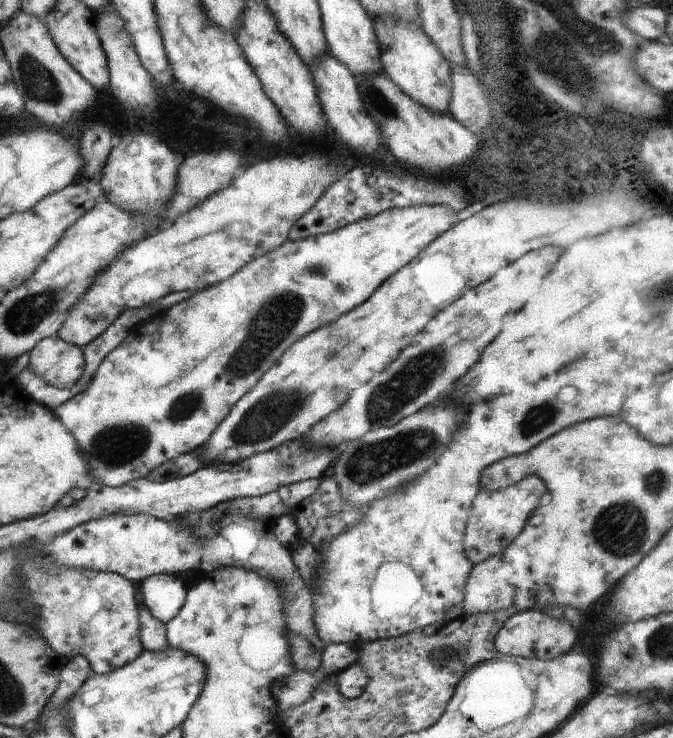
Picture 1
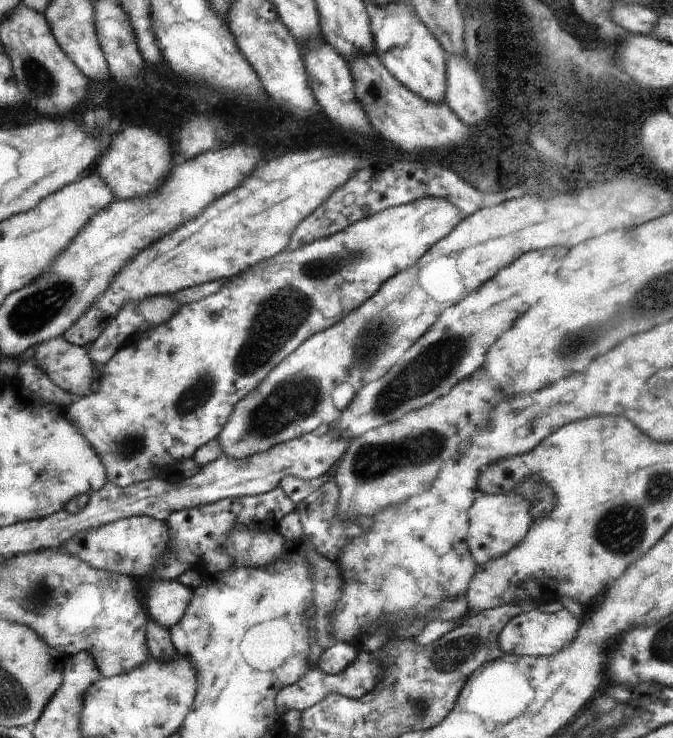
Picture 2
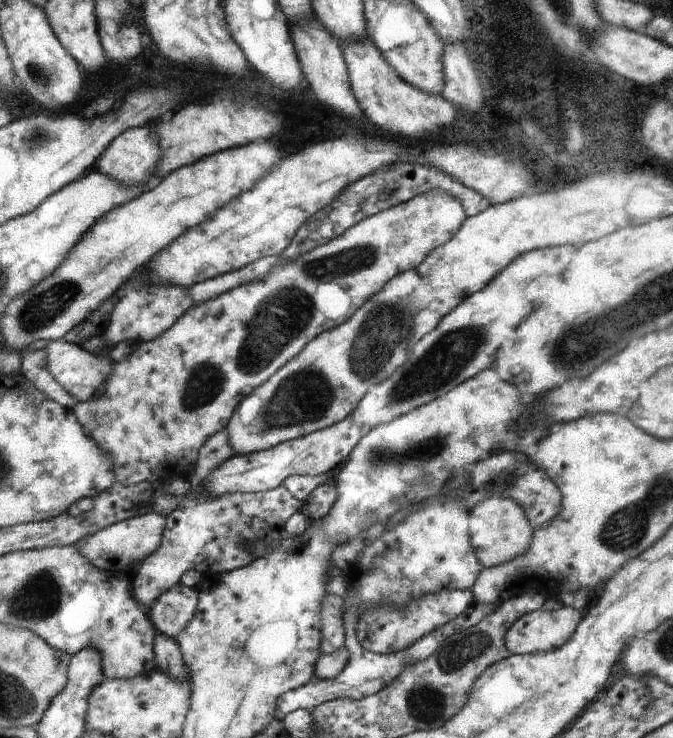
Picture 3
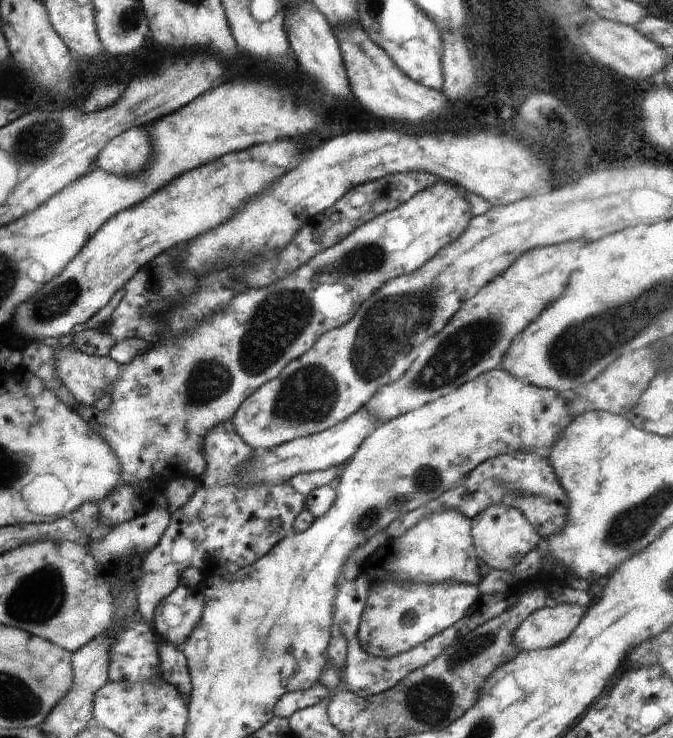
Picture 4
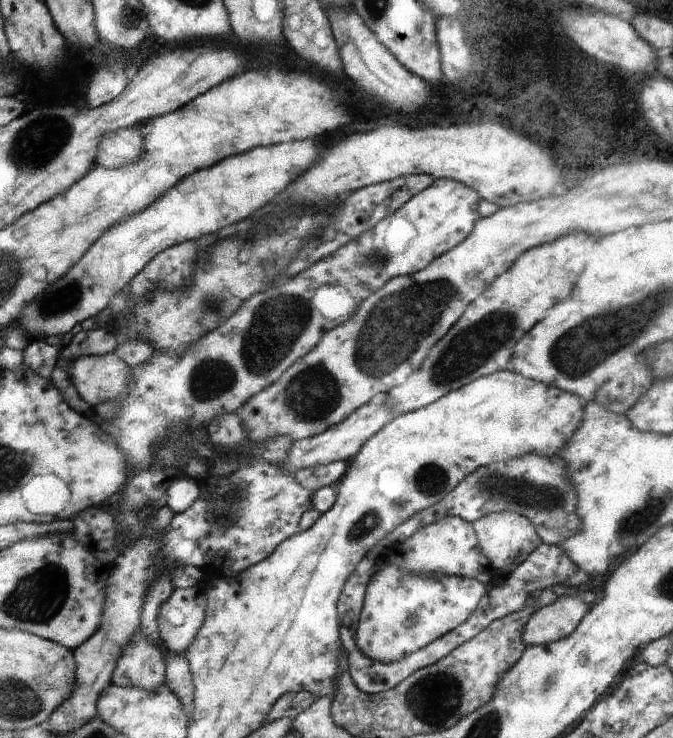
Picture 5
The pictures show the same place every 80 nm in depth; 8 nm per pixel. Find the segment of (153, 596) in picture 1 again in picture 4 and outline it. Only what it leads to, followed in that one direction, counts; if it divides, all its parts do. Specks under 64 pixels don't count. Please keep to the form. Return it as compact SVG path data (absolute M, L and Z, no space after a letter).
M180 584L156 606L153 629L159 639L168 640L181 650L194 628L201 623L204 609L204 593Z

